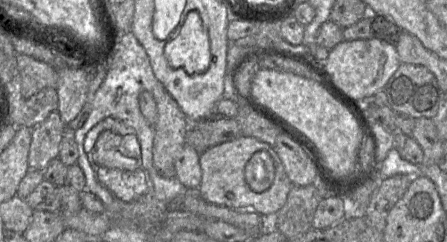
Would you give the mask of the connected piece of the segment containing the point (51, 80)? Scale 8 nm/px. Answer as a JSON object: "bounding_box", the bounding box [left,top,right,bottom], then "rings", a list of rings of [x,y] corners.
{"bounding_box":[17,54,58,98],"rings":[[[17,54],[17,66],[21,75],[21,93],[30,98],[46,87],[56,89],[58,71],[51,65],[31,56]]]}

